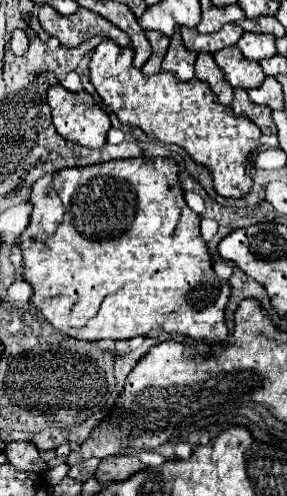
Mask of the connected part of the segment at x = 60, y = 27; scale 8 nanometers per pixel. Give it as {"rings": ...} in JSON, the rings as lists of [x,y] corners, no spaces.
{"rings":[[[42,6],[40,8],[40,24],[42,28],[60,40],[62,46],[66,48],[76,48],[80,46],[84,40],[100,36],[100,38],[108,38],[112,42],[116,42],[118,46],[130,46],[130,38],[124,30],[120,30],[118,26],[114,26],[112,22],[108,22],[106,18],[94,14],[92,10],[80,8],[76,14],[72,16],[62,16],[58,14],[52,6]]]}

